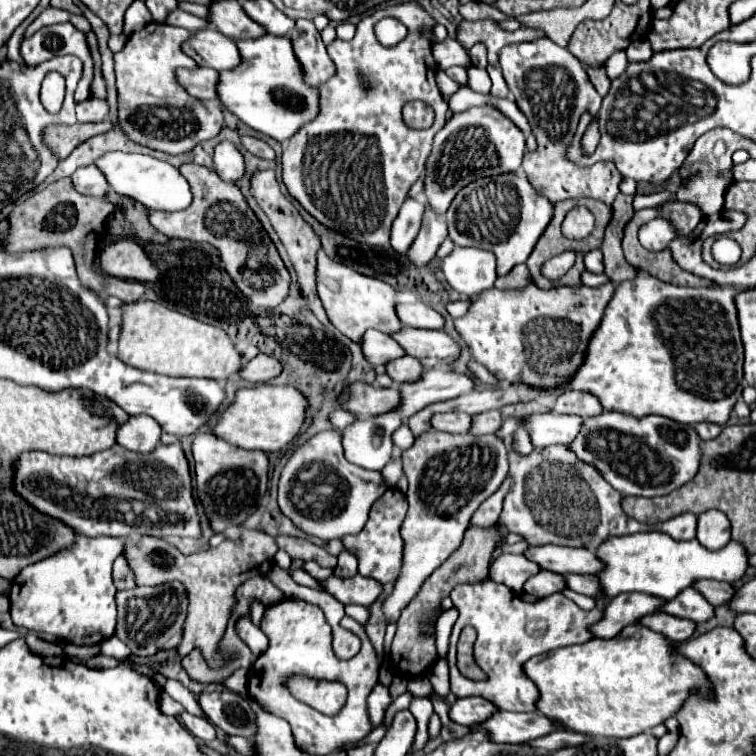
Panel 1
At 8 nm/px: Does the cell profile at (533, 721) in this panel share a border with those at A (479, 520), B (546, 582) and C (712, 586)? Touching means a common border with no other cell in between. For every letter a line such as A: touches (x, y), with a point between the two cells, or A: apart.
A: apart
B: apart
C: apart

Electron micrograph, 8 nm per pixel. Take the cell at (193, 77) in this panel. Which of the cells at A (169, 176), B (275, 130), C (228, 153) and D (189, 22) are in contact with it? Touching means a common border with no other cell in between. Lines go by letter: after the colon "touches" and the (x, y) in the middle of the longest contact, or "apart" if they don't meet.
A: apart
B: touches (216, 86)
C: apart
D: apart

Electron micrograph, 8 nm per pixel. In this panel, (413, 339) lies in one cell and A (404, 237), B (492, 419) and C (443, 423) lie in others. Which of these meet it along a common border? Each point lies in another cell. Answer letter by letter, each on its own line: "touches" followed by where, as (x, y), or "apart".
A: apart
B: apart
C: apart

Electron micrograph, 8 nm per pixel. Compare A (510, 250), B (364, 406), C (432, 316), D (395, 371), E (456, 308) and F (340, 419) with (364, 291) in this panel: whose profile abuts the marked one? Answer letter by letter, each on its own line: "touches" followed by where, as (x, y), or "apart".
A: apart
B: apart
C: touches (397, 314)
D: apart
E: apart
F: apart

